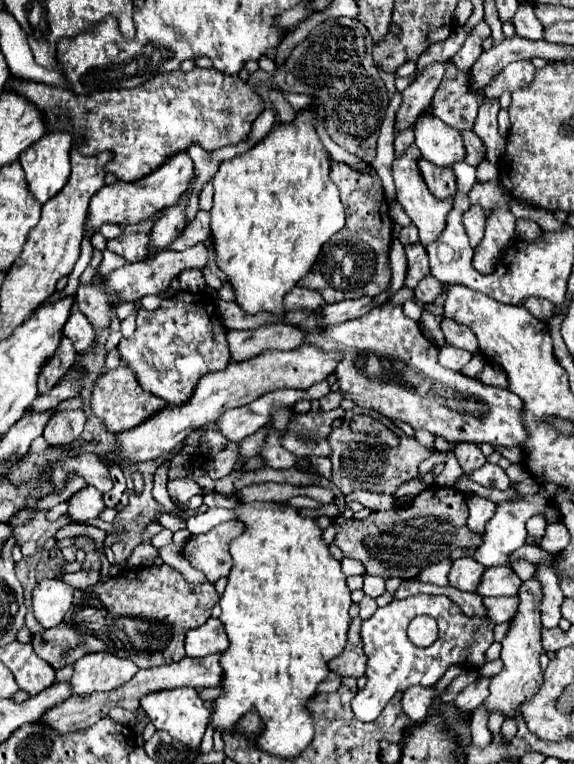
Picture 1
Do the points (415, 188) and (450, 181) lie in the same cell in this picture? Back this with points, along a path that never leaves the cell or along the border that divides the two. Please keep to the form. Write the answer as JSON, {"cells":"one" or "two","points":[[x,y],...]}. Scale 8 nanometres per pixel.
{"cells":"two","points":[[421,157],[417,161],[417,165],[420,169],[420,172],[422,173],[422,176],[424,177],[428,190],[437,199],[440,200],[455,197]]}

